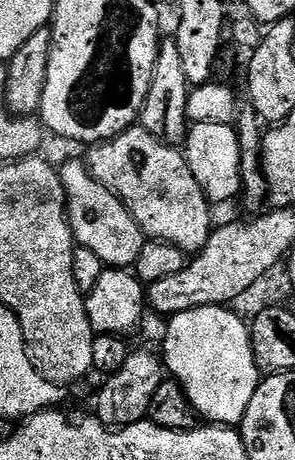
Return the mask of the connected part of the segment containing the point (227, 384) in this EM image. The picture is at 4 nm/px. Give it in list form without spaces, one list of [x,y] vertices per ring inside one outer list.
[[[230,306],[198,307],[182,311],[180,315],[170,316],[166,320],[167,336],[163,339],[161,359],[169,372],[170,378],[176,379],[183,386],[193,409],[200,420],[211,425],[222,425],[234,428],[245,417],[245,409],[249,409],[249,401],[253,401],[253,393],[261,382],[261,372],[253,357],[251,332],[248,324],[243,323],[239,315],[231,312]]]

